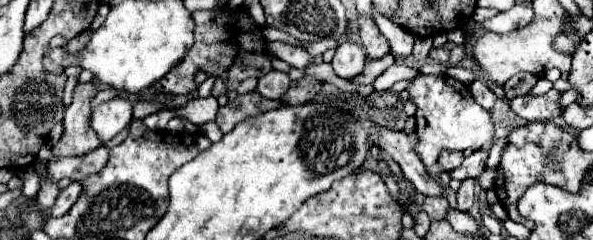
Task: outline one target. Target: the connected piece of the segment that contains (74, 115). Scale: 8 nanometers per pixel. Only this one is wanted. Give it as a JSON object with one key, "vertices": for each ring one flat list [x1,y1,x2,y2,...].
{"vertices":[[78,83,72,93,72,105,64,115,64,133,62,139,52,147,54,157,62,155,84,155,100,147,96,131,90,127,90,103,98,93,98,85]]}

